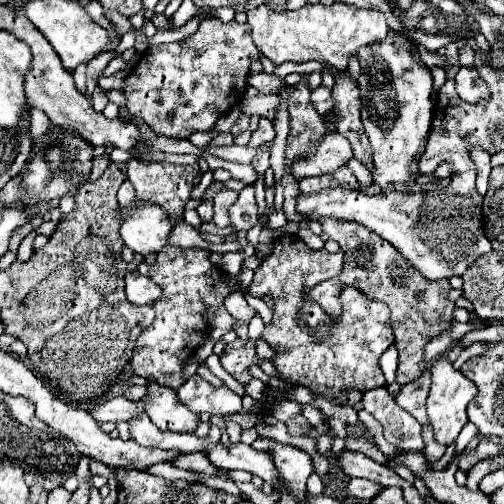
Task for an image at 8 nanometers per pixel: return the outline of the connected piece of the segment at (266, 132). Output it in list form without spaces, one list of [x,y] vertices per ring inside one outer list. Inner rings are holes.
[[[261,117],[259,121],[259,127],[253,131],[251,135],[251,141],[249,141],[249,147],[259,147],[263,143],[267,143],[271,139],[271,121],[267,117]]]

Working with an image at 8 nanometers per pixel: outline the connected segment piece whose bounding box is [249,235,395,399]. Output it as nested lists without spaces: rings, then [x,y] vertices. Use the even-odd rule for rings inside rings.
[[[297,235],[279,237],[273,243],[273,253],[261,261],[255,277],[249,285],[249,293],[255,297],[273,295],[273,321],[265,327],[263,339],[275,351],[275,367],[277,371],[293,381],[295,385],[305,385],[313,393],[323,395],[327,399],[335,399],[349,387],[359,391],[375,389],[385,385],[383,371],[379,367],[379,355],[393,345],[393,329],[389,323],[389,307],[381,301],[373,301],[365,297],[361,291],[345,287],[341,293],[341,313],[333,319],[333,327],[329,327],[329,335],[323,341],[315,341],[307,327],[299,325],[299,318],[306,317],[307,326],[315,328],[321,321],[329,321],[323,309],[313,301],[305,299],[305,293],[313,289],[317,283],[327,277],[341,273],[343,255],[327,253],[325,249],[313,251],[309,249]]]

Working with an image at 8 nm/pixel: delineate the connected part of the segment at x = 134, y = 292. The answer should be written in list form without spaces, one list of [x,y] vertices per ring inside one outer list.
[[[133,271],[125,275],[125,291],[127,291],[127,299],[135,305],[151,305],[157,297],[159,297],[159,287],[149,279],[143,277],[141,273]]]

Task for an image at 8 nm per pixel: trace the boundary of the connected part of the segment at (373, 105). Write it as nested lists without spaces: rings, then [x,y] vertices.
[[[389,31],[381,43],[359,49],[361,73],[357,85],[361,91],[361,119],[373,147],[373,183],[381,185],[383,191],[407,191],[413,185],[413,177],[419,175],[413,155],[421,147],[433,121],[433,103],[429,99],[433,77],[429,67],[413,59],[413,55],[413,39],[397,31]]]

